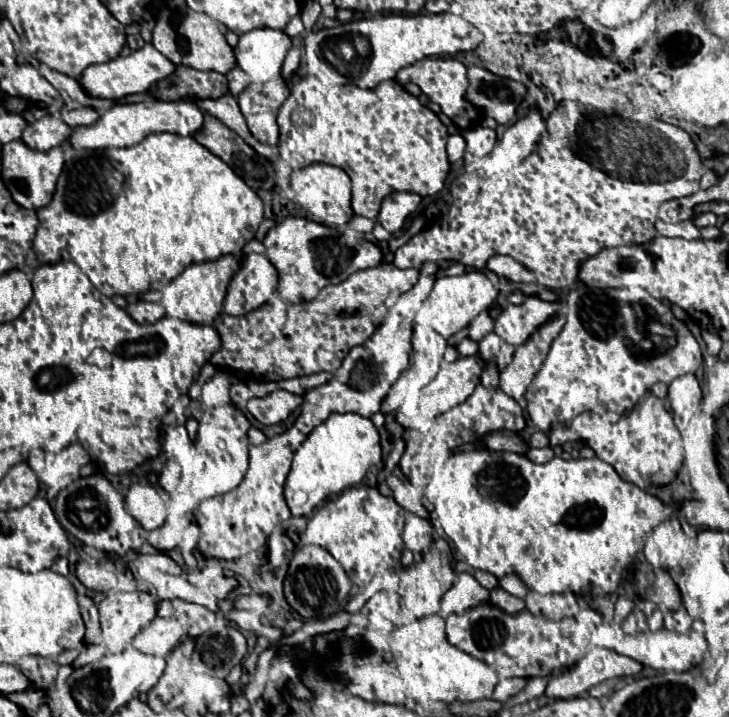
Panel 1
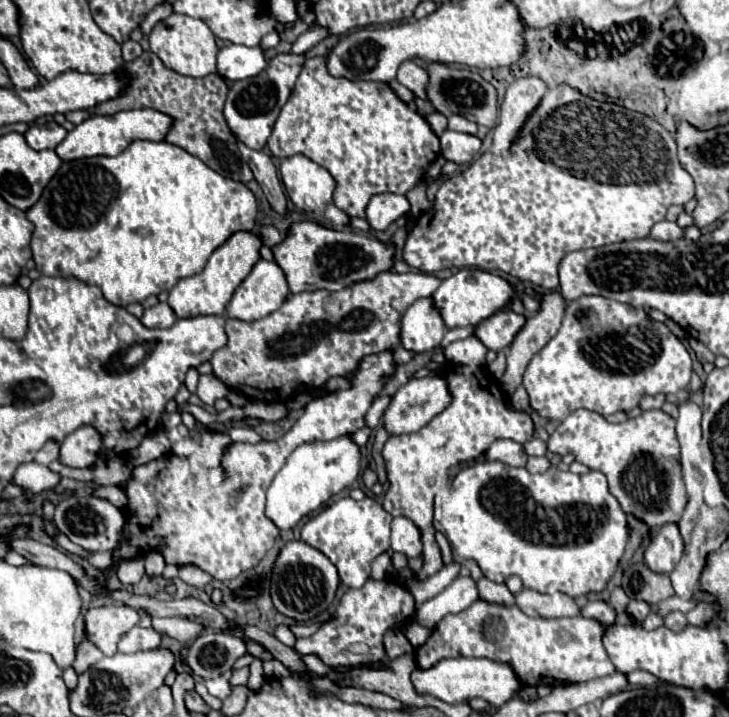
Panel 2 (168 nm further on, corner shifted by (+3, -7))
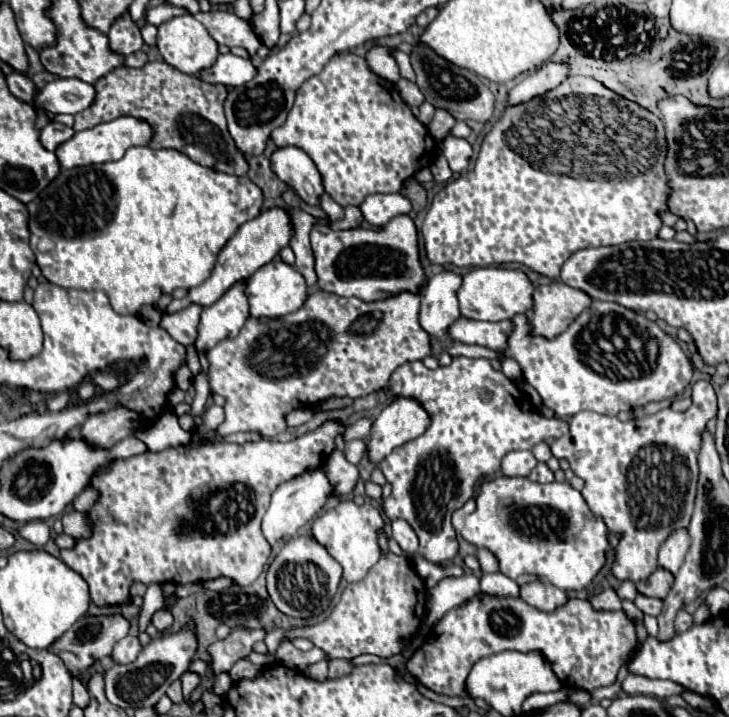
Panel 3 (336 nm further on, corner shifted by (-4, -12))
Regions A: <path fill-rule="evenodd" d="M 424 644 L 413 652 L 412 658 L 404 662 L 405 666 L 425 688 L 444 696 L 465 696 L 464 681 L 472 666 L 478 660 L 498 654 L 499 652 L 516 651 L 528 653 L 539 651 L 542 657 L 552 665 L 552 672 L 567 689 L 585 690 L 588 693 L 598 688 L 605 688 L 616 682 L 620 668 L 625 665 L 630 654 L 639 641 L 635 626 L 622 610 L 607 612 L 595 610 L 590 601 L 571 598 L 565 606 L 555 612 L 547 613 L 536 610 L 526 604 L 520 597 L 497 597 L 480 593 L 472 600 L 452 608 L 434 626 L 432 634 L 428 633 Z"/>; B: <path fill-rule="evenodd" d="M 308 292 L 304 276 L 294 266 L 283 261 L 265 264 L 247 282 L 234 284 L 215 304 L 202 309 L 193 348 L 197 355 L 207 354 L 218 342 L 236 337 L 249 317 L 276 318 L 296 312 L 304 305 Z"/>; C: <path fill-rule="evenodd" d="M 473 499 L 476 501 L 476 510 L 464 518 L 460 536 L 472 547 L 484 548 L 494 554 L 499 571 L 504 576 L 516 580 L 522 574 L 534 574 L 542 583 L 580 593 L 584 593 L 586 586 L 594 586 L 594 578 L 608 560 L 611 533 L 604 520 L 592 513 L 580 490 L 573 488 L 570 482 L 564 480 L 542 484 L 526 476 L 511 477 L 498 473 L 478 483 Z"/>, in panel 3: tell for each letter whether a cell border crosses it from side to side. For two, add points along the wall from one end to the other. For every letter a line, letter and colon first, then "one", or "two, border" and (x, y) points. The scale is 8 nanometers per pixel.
A: one
B: two, border (245, 283), (244, 295), (247, 299), (250, 316)
C: one

